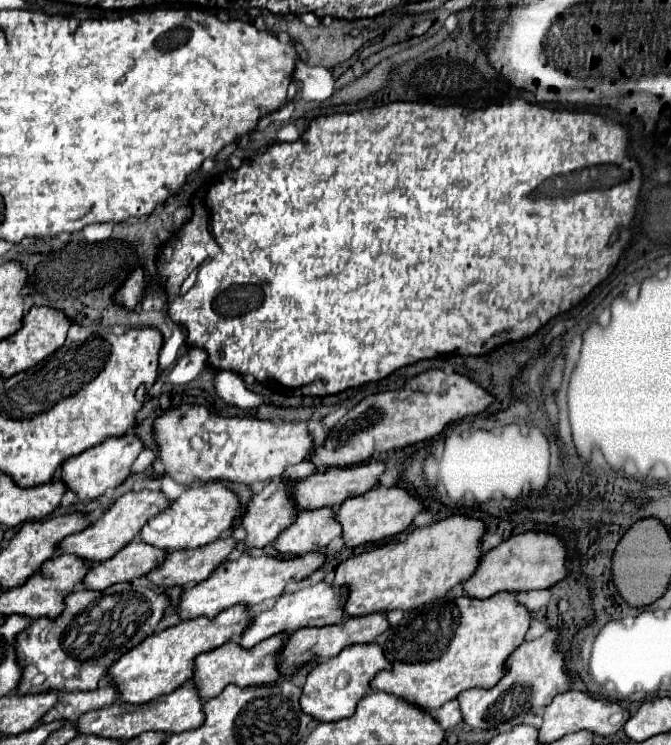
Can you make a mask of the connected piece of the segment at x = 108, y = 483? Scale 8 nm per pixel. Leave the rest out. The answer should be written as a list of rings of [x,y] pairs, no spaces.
[[[128,432],[120,438],[108,438],[102,444],[88,448],[80,456],[74,456],[68,462],[64,462],[58,478],[64,480],[68,490],[76,492],[78,502],[90,502],[90,500],[98,498],[100,494],[104,494],[106,490],[118,488],[132,474],[132,464],[142,450],[144,450],[144,442],[132,432]]]

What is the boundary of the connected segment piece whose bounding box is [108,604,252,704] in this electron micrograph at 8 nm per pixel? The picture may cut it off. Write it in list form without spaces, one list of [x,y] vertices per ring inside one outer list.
[[[238,604],[238,606],[222,610],[216,618],[202,616],[202,618],[184,620],[178,626],[172,626],[164,632],[148,636],[142,644],[138,644],[128,654],[124,654],[116,664],[112,664],[112,670],[108,672],[114,678],[114,682],[120,686],[118,688],[120,700],[130,702],[130,704],[142,704],[162,694],[174,692],[184,682],[192,680],[194,660],[198,654],[208,652],[216,646],[222,646],[234,636],[242,636],[244,628],[248,628],[248,622],[252,622],[250,608],[246,604],[244,606]]]

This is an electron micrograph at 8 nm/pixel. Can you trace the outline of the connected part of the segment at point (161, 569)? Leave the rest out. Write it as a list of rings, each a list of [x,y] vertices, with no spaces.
[[[218,538],[192,552],[168,552],[166,560],[148,574],[156,586],[192,586],[206,580],[238,548],[238,540]]]

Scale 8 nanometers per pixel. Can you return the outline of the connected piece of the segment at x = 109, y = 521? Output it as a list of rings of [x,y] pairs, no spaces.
[[[144,488],[140,492],[126,492],[108,508],[108,512],[100,520],[96,520],[86,530],[72,534],[64,542],[60,542],[60,552],[76,554],[90,564],[108,560],[108,556],[114,556],[116,552],[120,552],[120,548],[124,548],[124,544],[132,542],[140,534],[140,528],[144,528],[144,524],[148,524],[152,516],[158,516],[168,504],[172,504],[172,500],[162,490]]]

